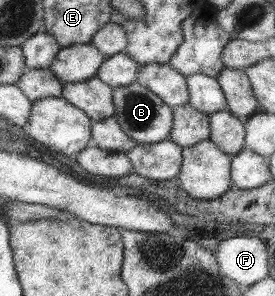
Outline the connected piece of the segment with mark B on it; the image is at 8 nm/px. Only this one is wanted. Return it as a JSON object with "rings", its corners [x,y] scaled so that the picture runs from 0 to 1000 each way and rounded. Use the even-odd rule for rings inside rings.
{"rings":[[[491,274],[451,294],[407,297],[411,395],[451,456],[495,486],[560,486],[615,466],[625,429],[625,372],[578,328]]]}

